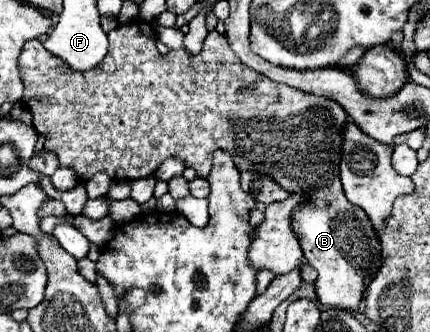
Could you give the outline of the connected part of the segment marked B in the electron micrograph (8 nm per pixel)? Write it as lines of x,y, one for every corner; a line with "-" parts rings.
132,21
128,25
116,27
114,31
108,33
108,53
104,57
104,61
100,65
96,65
96,69
88,69
84,73
76,73
74,69
68,69
68,65
64,65
64,61
56,61
56,57
52,57
52,53
48,53
48,49
42,47
42,43
38,39
32,39
24,45
22,55
20,55
20,71
22,71
22,79
24,79
24,97
22,101
26,103
26,107
30,107
30,113
34,115
34,127
38,133
42,133
46,137
44,147
54,151
60,159
60,167
70,167
76,171
78,179
82,183
90,181
96,173
106,173
112,181
136,181
148,175
154,175
154,171
162,165
162,161
166,161
168,157
178,157
184,161
186,167
192,167
200,177
208,177
210,173
210,161
212,161
212,153
216,149
224,149
232,155
234,165
238,167
238,171
252,171
252,173
264,173
268,177
272,177
282,189
288,189
290,193
300,193
304,197
304,201
300,201
300,205
296,205
294,213
292,213
292,229
298,235
300,247
304,251
306,261
310,263
310,267
314,267
318,271
318,279
316,279
316,295
318,301
322,305
334,307
334,309
356,309
362,293
366,289
364,285
364,275
368,271
376,271
382,263
380,259
380,241
370,225
370,219
366,217
366,213
352,205
344,191
342,191
342,183
340,183
340,157
342,157
342,141
344,141
344,129
348,125
348,113
344,111
342,105
336,105
336,101
326,99
326,97
316,97
312,93
300,93
298,89
292,89
284,83
274,83
268,77
264,77
262,73
256,73
254,69
248,69
238,57
236,53
232,53
228,41
224,35
220,35
216,29
208,33
206,43
202,47
200,55
190,55
186,49
178,49
178,51
170,51
166,55
158,52
154,47
156,43
156,31
152,25
146,25
144,21

